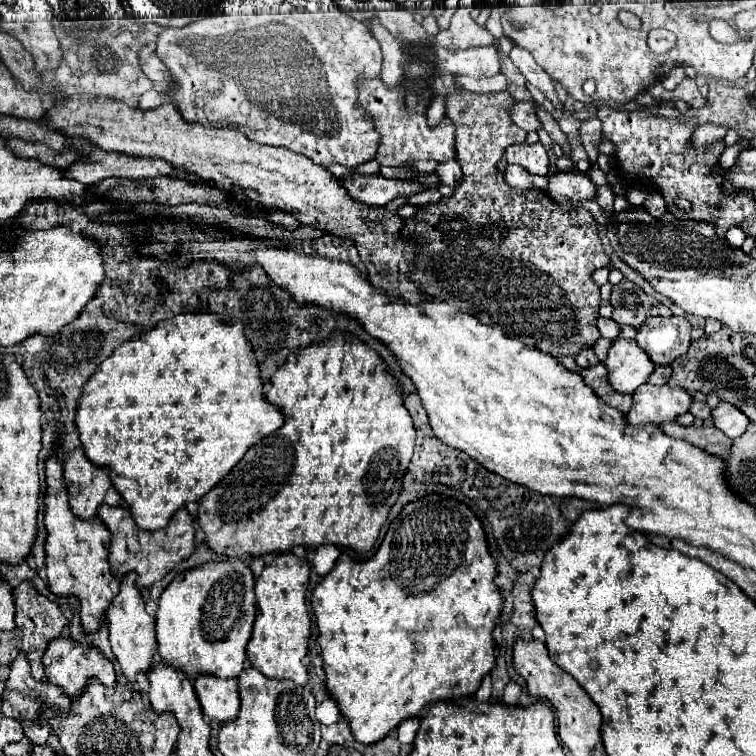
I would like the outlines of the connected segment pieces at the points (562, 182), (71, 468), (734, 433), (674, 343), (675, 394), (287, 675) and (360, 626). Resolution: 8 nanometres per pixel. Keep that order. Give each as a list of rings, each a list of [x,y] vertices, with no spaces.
[[[554,172],[546,188],[546,196],[552,196],[558,204],[578,204],[594,200],[594,184],[586,174],[580,172]]]
[[[76,448],[64,456],[64,480],[70,508],[80,520],[94,518],[100,504],[122,504],[122,498],[110,484],[108,470],[88,464],[82,448]]]
[[[720,402],[714,410],[712,410],[712,420],[714,426],[718,430],[722,430],[728,438],[738,438],[744,434],[746,426],[748,426],[748,418],[732,404],[728,402]]]
[[[684,316],[648,318],[636,332],[636,344],[656,366],[668,366],[690,348],[690,322]]]
[[[642,384],[632,392],[632,408],[626,418],[628,424],[660,424],[676,420],[676,416],[688,412],[692,398],[676,386],[652,386]]]
[[[278,554],[272,564],[264,568],[256,580],[256,620],[252,638],[246,646],[250,666],[256,666],[264,676],[276,680],[292,680],[294,684],[304,686],[308,682],[308,670],[302,664],[302,658],[308,652],[310,638],[310,616],[306,608],[306,590],[308,590],[310,566],[306,560],[296,558],[294,554]]]
[[[430,494],[418,502],[410,502],[404,506],[404,510],[398,514],[398,518],[390,524],[378,552],[370,560],[356,562],[348,554],[342,554],[338,558],[336,566],[332,568],[332,572],[316,584],[312,598],[310,598],[310,606],[312,606],[312,612],[316,616],[316,626],[318,626],[318,640],[316,642],[320,646],[320,654],[324,660],[326,688],[328,688],[330,698],[336,700],[340,714],[348,720],[352,734],[360,744],[380,742],[400,722],[404,722],[408,718],[418,718],[420,712],[424,710],[424,706],[428,706],[432,702],[458,700],[458,698],[470,696],[478,690],[482,678],[494,668],[494,648],[496,646],[492,640],[492,630],[496,626],[496,620],[498,620],[500,608],[502,608],[502,596],[500,596],[498,586],[494,584],[494,576],[496,576],[496,562],[488,552],[482,524],[474,516],[474,512],[452,498]]]

